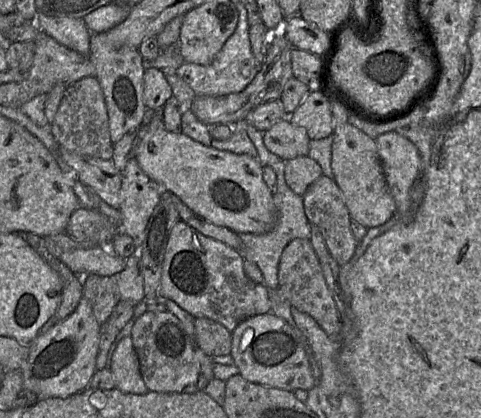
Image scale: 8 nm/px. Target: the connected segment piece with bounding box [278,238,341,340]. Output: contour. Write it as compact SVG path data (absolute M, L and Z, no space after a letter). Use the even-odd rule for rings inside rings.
M296 238L287 244L280 258L278 279L278 292L292 307L313 317L329 337L340 338L341 322L336 302L310 239Z

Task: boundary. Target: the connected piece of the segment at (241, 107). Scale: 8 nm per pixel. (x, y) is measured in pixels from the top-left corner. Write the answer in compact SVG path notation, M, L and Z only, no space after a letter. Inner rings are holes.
M275 31L275 35L271 36L268 42L265 58L259 71L244 90L223 96L196 95L190 110L199 121L208 126L245 123L248 114L257 106L280 100L285 84L294 77L291 66L292 49L292 45L283 34Z

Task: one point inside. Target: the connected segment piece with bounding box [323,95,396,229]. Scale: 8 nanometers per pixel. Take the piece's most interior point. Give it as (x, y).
(356, 166)

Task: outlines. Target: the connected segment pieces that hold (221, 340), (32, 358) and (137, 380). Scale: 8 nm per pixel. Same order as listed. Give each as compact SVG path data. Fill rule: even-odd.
M208 318L195 319L196 345L211 357L229 355L232 349L232 332L222 324Z
M82 297L75 310L65 319L57 321L45 332L39 333L29 345L28 358L20 369L23 389L33 391L40 399L47 397L65 398L89 387L96 371L96 357L99 350L101 324L94 317L90 302Z
M130 336L116 345L109 363L115 388L125 393L144 394L148 391L139 369L139 362Z

